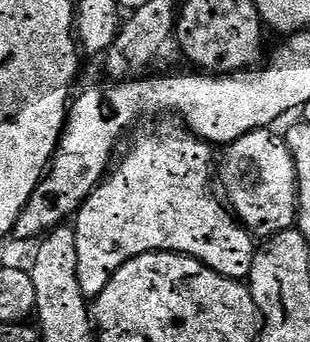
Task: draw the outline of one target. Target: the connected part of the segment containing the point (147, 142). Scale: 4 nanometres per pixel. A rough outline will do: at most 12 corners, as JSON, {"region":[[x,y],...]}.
{"region":[[183,118],[132,139],[74,216],[78,285],[176,251],[244,281],[258,243]]}

